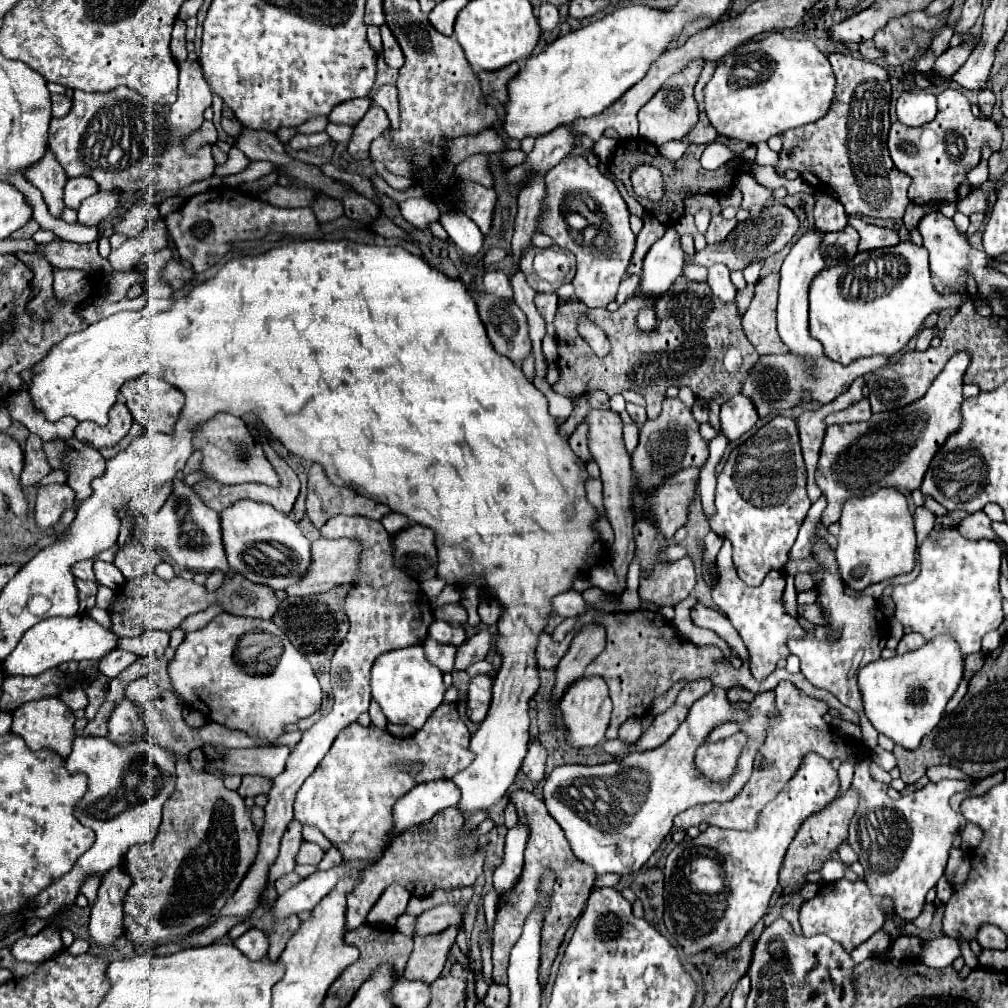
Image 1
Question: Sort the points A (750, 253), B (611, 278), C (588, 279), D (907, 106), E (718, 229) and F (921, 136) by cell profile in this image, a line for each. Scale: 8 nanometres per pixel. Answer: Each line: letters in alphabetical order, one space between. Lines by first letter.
A
B C
D
E
F

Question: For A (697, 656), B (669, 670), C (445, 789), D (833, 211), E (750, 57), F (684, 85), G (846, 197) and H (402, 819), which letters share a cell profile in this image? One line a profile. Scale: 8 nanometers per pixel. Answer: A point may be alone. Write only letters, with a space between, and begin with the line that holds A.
A B
C H
D
E
F
G

